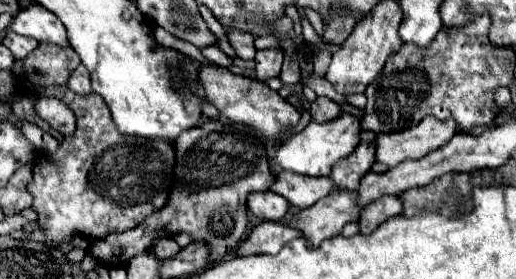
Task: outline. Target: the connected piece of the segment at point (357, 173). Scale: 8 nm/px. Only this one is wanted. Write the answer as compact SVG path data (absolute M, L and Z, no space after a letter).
M362 141L352 155L340 159L332 167L332 173L328 177L332 179L336 189L356 191L360 185L360 179L370 171L372 163L374 163L374 143Z

